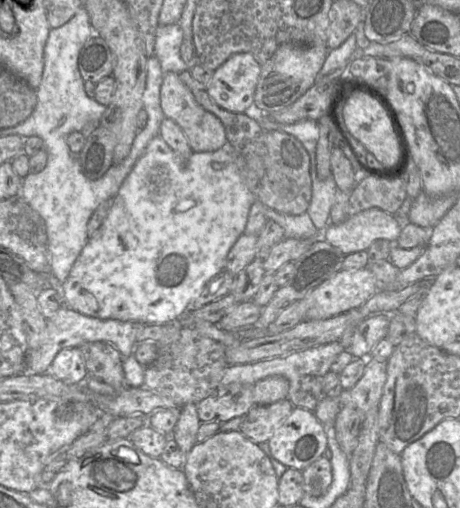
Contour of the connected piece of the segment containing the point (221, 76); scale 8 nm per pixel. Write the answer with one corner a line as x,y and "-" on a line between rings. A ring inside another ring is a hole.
235,53
214,70
205,89
218,106
241,113
254,105
260,71
261,65
251,53

